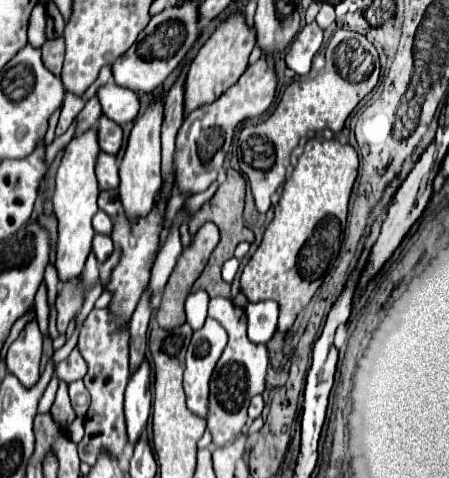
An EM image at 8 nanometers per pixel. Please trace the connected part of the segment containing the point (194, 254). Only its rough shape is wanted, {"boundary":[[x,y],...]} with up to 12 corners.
{"boundary":[[205,223],[181,253],[157,309],[161,329],[185,323],[185,299],[219,245]]}

